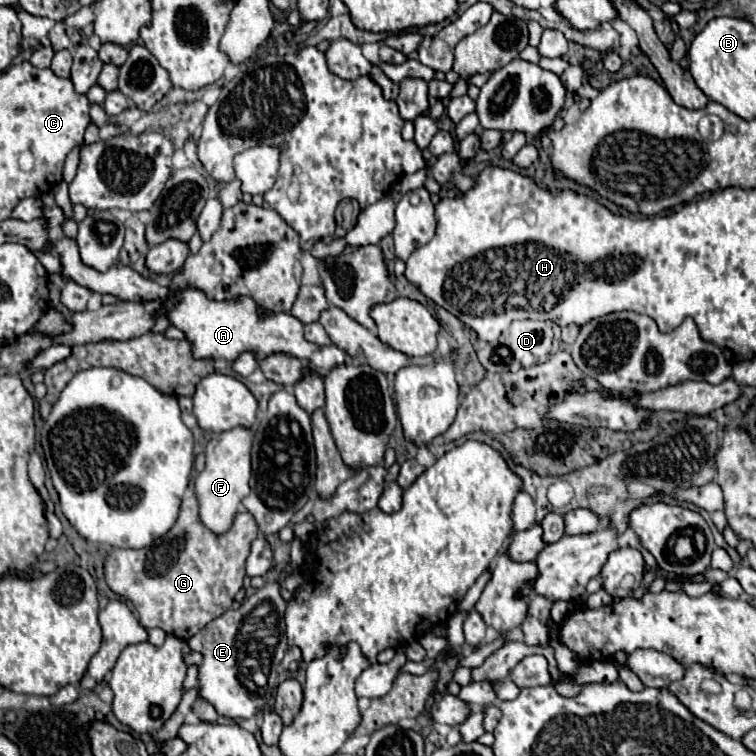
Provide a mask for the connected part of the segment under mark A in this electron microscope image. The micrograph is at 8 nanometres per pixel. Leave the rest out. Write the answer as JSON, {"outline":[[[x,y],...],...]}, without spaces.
{"outline":[[[186,289],[182,293],[174,295],[176,305],[166,311],[170,317],[170,323],[186,333],[186,339],[192,345],[194,357],[208,357],[218,359],[224,357],[230,363],[242,353],[252,351],[258,359],[264,359],[270,353],[282,351],[288,355],[294,355],[298,359],[308,359],[322,375],[326,375],[336,363],[352,363],[354,359],[340,347],[326,345],[320,347],[316,343],[310,343],[304,339],[302,323],[294,319],[290,313],[278,313],[278,315],[266,315],[264,321],[258,317],[256,303],[250,297],[242,297],[238,301],[210,301],[206,295],[198,289]]]}

